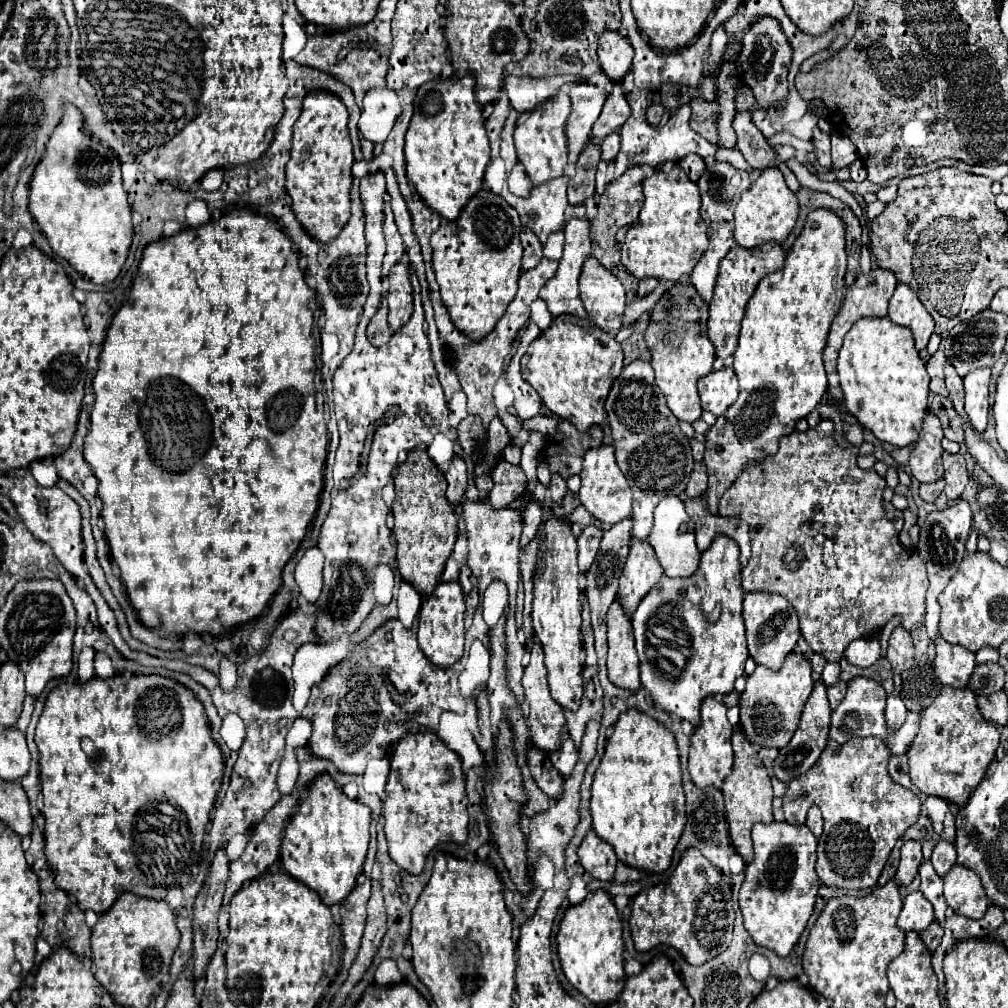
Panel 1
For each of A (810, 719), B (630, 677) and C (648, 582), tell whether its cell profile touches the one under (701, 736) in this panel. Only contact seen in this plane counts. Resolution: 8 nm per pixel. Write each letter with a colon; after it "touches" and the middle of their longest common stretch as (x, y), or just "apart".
A: apart
B: apart
C: apart

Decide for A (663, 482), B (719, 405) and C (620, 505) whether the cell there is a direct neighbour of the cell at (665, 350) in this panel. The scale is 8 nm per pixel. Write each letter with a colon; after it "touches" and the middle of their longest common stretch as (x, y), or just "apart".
A: touches (662, 393)
B: touches (697, 389)
C: apart

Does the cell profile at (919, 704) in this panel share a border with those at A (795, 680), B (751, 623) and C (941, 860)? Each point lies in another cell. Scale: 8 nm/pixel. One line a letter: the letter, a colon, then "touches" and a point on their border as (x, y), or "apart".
A: apart
B: apart
C: apart

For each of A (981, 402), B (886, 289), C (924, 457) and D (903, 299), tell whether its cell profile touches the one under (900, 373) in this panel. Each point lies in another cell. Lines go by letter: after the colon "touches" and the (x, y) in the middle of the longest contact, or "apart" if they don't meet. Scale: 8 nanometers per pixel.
A: apart
B: touches (842, 344)
C: touches (921, 426)
D: touches (908, 329)

